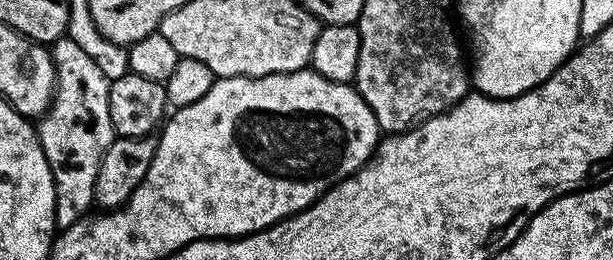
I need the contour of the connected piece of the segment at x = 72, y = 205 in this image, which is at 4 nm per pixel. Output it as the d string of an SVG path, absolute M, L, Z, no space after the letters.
M72 35L51 42L50 52L56 68L56 91L52 94L48 112L39 118L38 136L54 179L56 228L63 231L78 219L89 216L96 196L102 155L106 155L106 147L110 147L117 135L110 119L112 81L104 74L103 67Z

